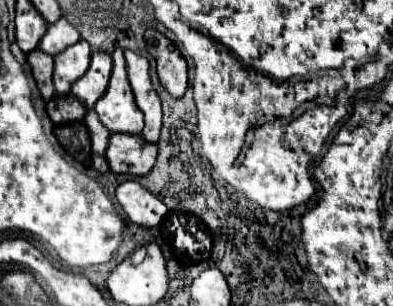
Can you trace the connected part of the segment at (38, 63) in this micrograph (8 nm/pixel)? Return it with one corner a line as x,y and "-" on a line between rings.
40,49
34,53
28,53
28,63
32,67
32,75
36,79
36,85
40,89
42,99
50,99
54,95
54,85
52,85
52,69
54,69
54,59

